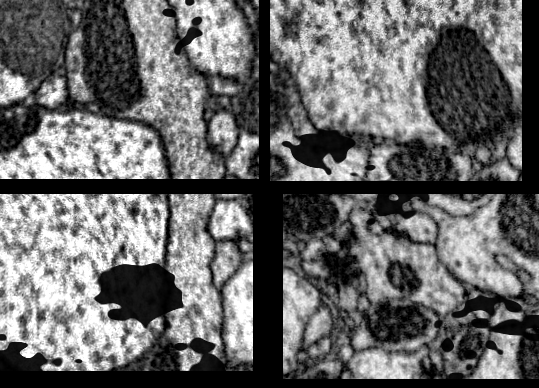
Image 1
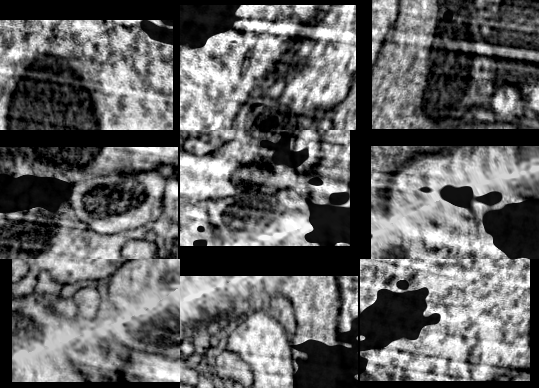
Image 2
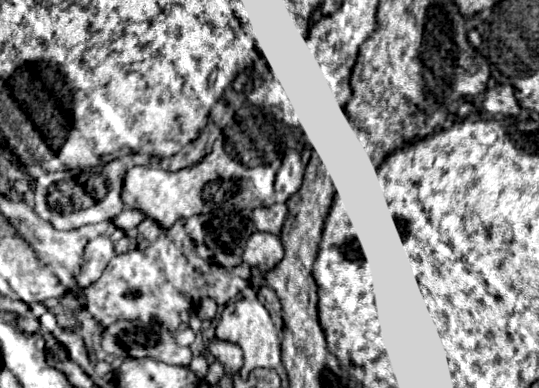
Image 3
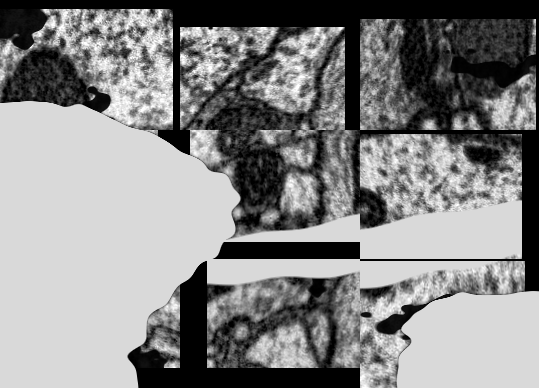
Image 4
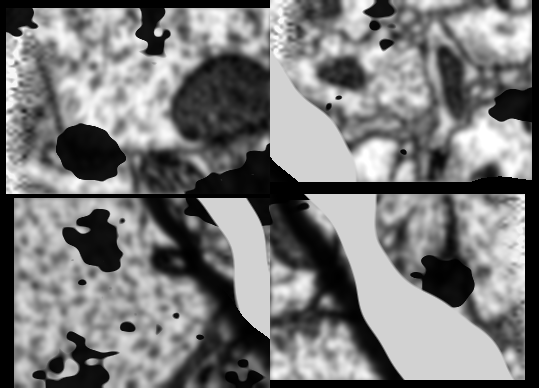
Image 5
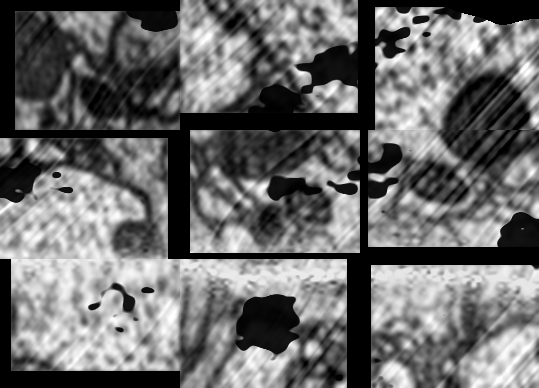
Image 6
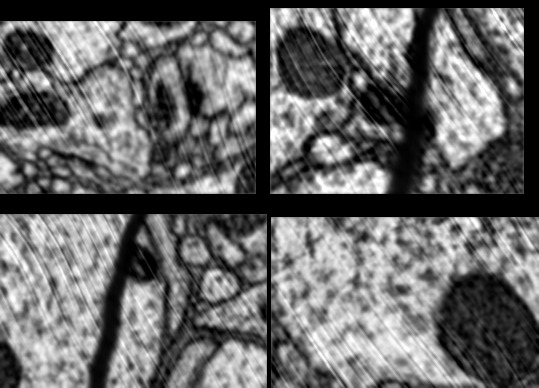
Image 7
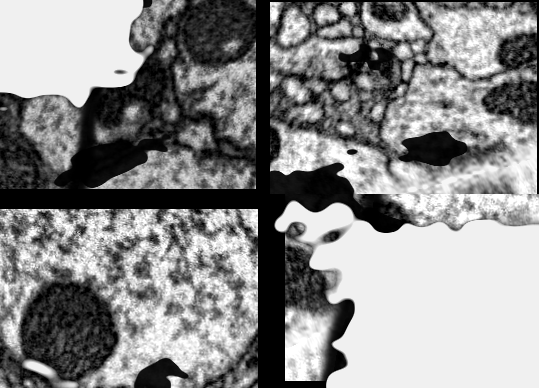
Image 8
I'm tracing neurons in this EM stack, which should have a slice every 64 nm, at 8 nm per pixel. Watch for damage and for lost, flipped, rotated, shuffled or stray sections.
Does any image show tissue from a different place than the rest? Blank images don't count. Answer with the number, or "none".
none

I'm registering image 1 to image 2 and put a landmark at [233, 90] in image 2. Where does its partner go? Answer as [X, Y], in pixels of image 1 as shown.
[305, 71]

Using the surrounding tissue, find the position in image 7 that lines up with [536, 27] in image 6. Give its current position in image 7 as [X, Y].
[520, 224]

